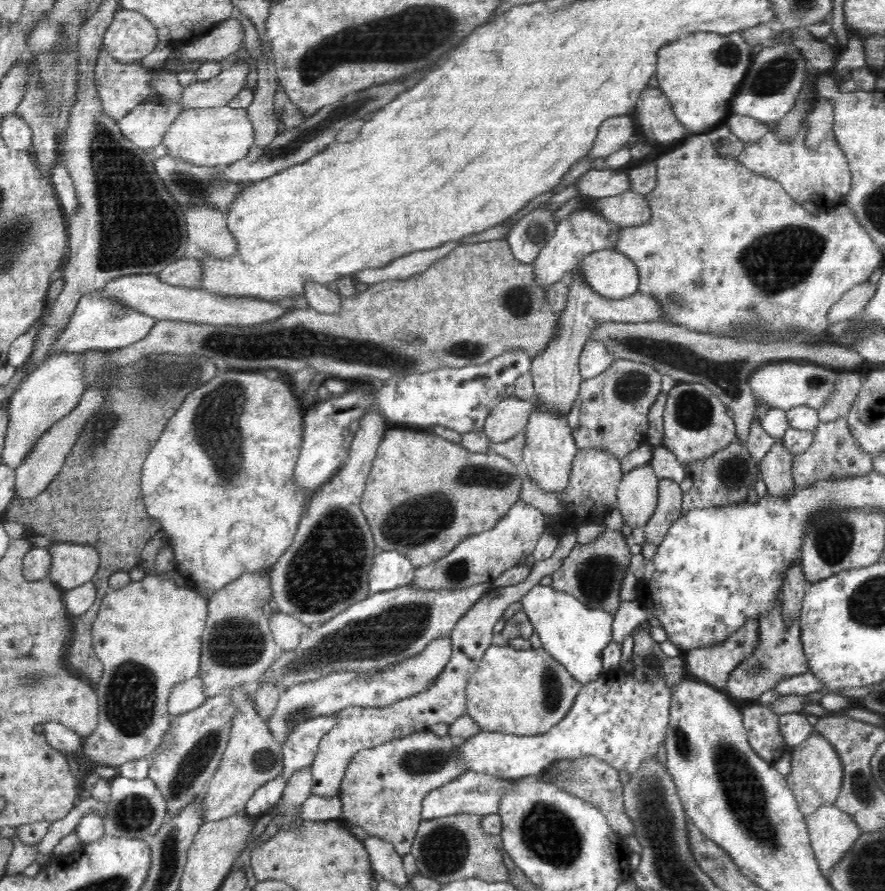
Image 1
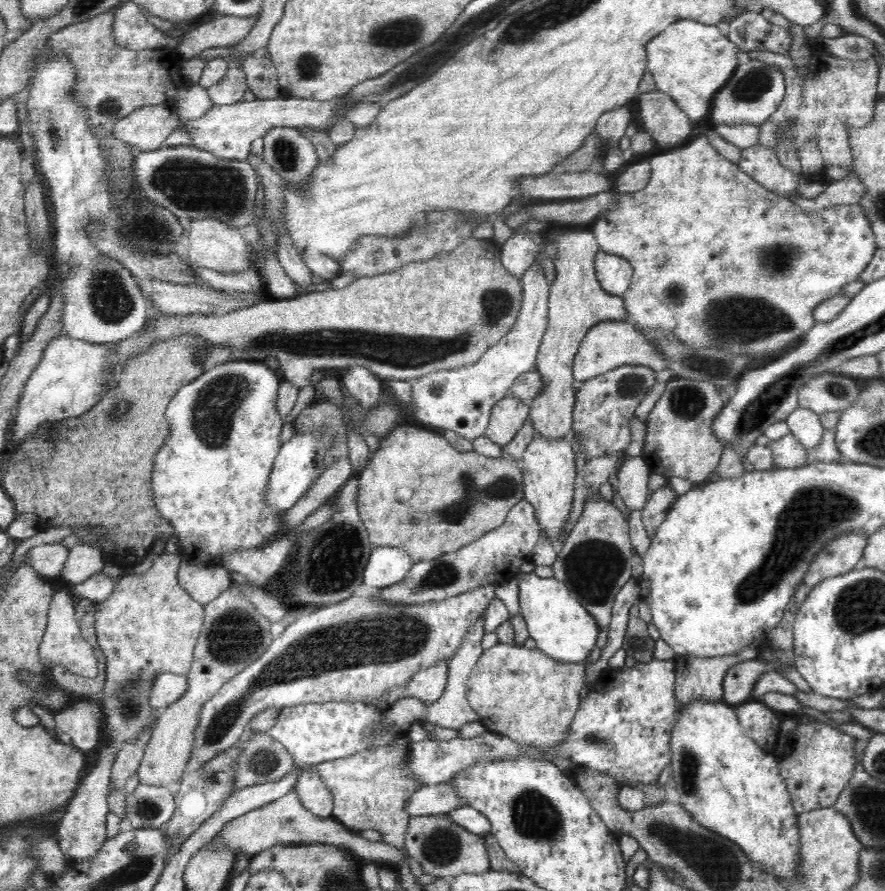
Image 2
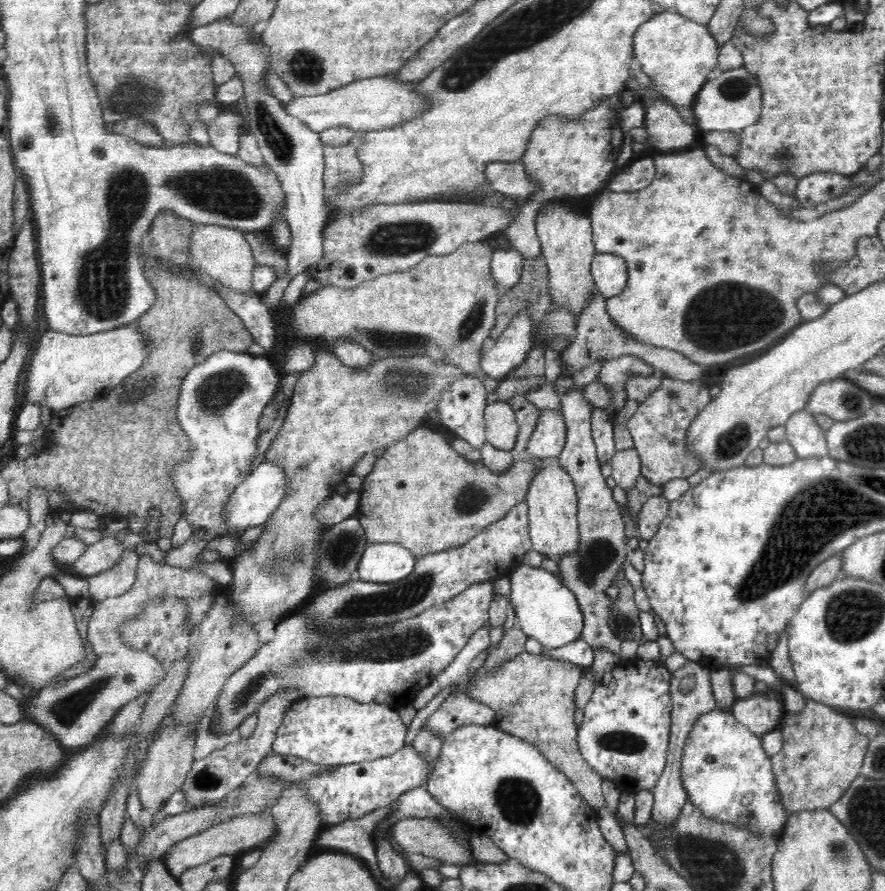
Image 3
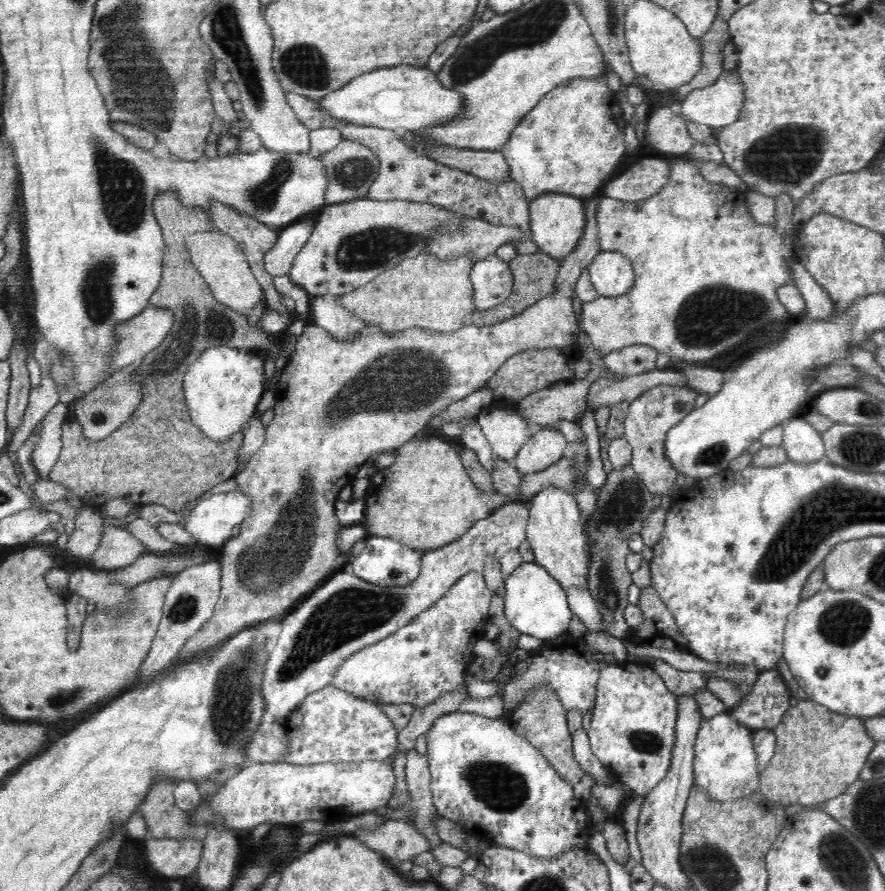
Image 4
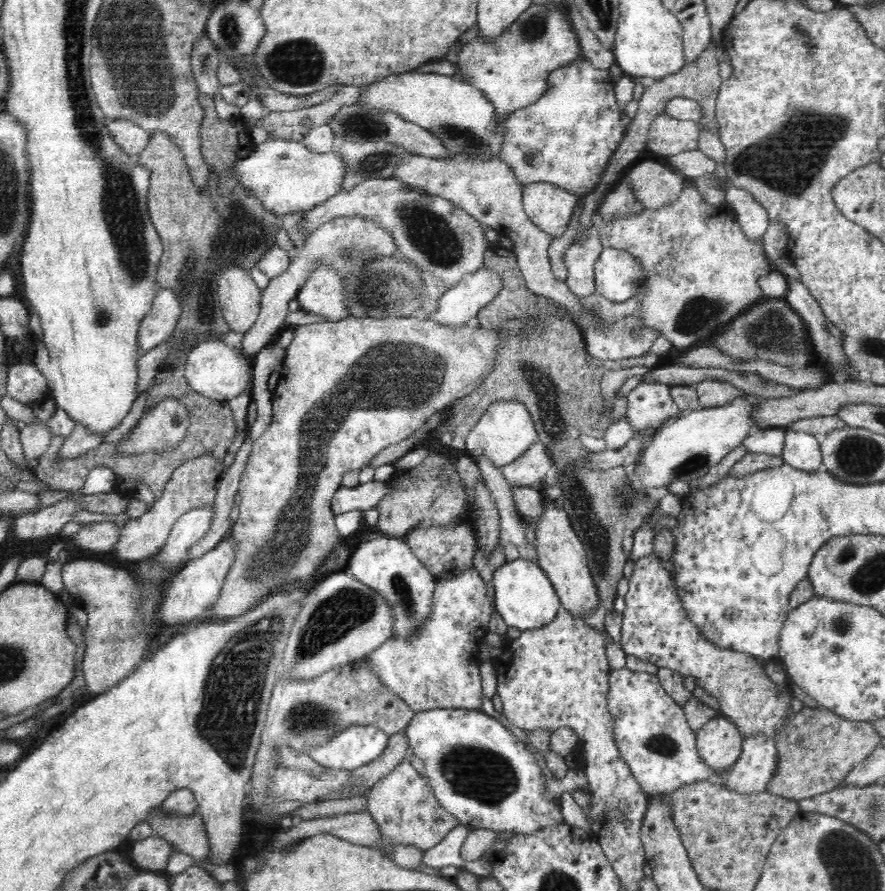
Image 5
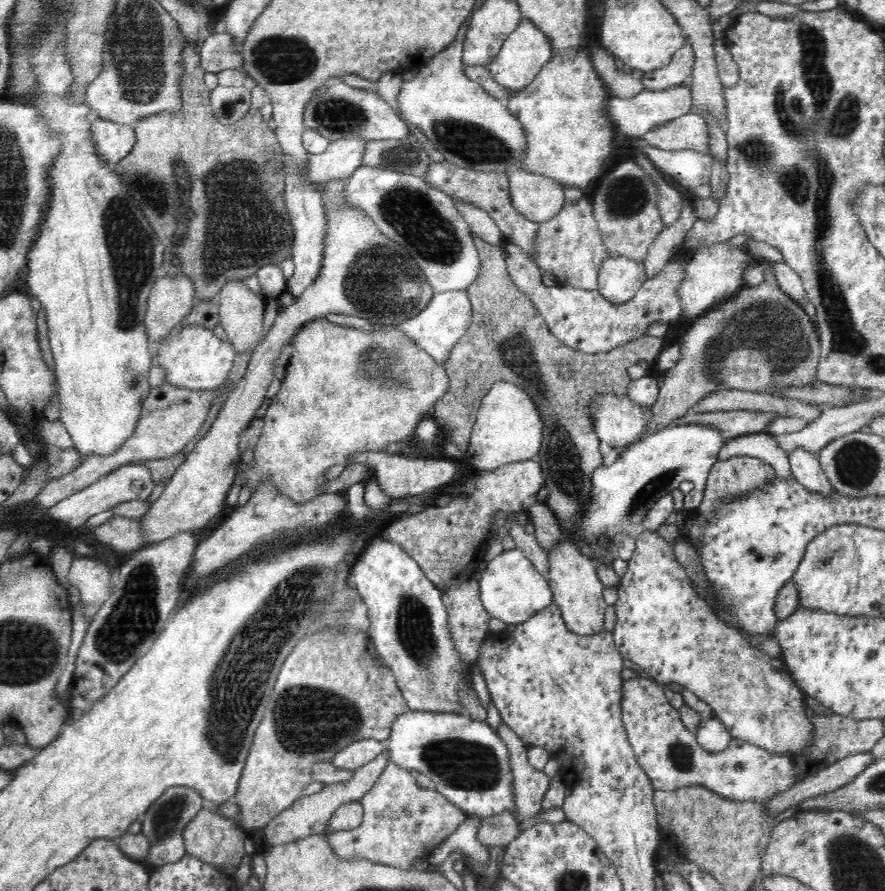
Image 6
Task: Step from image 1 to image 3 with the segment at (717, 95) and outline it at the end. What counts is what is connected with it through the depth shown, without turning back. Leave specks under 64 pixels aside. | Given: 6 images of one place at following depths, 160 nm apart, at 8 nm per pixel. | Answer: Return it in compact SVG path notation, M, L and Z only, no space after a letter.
M665 10L638 28L635 34L635 57L642 72L652 80L652 87L675 106L694 106L706 75L717 65L720 46L709 27L682 14Z

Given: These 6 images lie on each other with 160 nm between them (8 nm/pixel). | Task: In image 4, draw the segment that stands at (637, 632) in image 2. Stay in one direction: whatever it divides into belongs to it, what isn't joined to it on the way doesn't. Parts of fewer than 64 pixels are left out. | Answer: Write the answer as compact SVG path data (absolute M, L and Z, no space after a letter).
M631 466L624 470L613 470L607 475L607 483L596 489L596 518L588 520L583 526L589 561L587 588L600 609L601 624L606 632L623 639L632 633L625 617L629 604L628 588L632 584L631 574L625 563L627 554L631 553L628 549L628 538L633 534L641 535L644 520L652 514L654 508L664 506L664 500L668 502L670 498L648 491Z

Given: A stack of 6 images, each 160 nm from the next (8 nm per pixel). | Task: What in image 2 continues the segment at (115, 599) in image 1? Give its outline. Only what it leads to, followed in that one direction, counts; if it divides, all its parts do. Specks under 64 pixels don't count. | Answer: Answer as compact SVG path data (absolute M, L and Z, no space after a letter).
M161 551L161 553L156 552L156 555L157 557L153 560L148 572L145 572L142 575L132 574L122 576L120 582L116 582L117 586L113 588L113 594L110 595L105 602L95 604L93 613L91 614L91 617L95 619L94 626L96 627L98 646L104 653L107 662L105 685L100 696L106 697L106 700L104 700L104 718L106 718L106 720L104 720L104 736L106 736L106 740L118 740L118 742L110 742L110 744L118 744L119 742L122 742L122 744L124 744L124 742L132 744L132 742L140 741L141 737L149 730L148 728L154 726L154 722L156 722L156 713L154 713L154 707L150 705L152 686L154 686L158 674L172 673L187 675L189 673L193 661L193 654L195 653L195 644L197 643L205 621L204 607L196 602L196 600L179 585L178 572L181 556L176 553L173 554L164 551Z

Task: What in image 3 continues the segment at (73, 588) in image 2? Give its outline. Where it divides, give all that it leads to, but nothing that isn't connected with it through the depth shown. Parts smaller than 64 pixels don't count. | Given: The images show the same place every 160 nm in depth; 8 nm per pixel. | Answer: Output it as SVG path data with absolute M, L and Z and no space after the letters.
M126 549L112 568L88 577L91 599L98 602L129 593L136 582L138 557L135 550Z

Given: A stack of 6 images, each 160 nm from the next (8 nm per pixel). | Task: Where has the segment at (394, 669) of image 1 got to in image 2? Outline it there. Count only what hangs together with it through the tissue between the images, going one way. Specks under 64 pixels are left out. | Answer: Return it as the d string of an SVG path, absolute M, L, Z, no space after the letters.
M449 658L438 659L436 663L422 667L402 685L388 687L379 697L368 699L365 704L384 710L388 705L404 697L414 697L422 702L436 702L444 692L449 672Z

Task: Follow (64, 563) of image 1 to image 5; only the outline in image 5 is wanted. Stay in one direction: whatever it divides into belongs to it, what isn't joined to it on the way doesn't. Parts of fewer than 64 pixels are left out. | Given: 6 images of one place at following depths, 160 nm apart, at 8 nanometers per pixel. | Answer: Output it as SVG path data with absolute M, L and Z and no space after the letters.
M212 457L191 460L186 465L180 466L175 475L172 476L171 481L168 482L163 497L157 499L143 516L130 520L121 528L121 536L113 544L111 552L114 552L114 556L118 559L131 562L142 561L143 558L149 558L149 556L156 554L159 548L165 545L173 525L180 516L192 508L210 506L215 502L218 488L226 470L223 459L214 460Z

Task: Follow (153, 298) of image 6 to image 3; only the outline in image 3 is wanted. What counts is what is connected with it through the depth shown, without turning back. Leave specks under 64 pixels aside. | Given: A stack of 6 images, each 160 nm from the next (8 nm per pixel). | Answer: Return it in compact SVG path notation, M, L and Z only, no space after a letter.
M136 322L122 326L122 328L107 330L104 333L80 336L48 330L39 338L36 352L30 362L30 372L28 372L28 402L32 402L32 404L44 402L52 410L62 411L62 408L75 407L103 397L129 374L138 370L144 364L148 352L141 340L140 332L137 332Z

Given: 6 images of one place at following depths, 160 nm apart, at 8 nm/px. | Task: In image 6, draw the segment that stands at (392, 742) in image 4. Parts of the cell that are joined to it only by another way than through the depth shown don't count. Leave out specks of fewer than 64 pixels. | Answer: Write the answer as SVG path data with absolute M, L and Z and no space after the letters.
M365 739L358 742L352 742L340 750L332 760L332 764L337 767L356 770L364 766L367 762L374 760L378 754L384 752L387 741L378 741L374 739Z

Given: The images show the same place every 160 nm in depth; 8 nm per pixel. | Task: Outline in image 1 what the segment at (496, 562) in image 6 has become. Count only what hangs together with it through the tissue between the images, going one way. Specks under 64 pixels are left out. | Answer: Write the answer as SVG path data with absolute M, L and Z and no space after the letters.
M551 585L534 586L520 602L542 642L542 648L561 662L580 684L592 682L601 675L604 671L602 650L612 641L612 611L586 606L570 594L555 590Z

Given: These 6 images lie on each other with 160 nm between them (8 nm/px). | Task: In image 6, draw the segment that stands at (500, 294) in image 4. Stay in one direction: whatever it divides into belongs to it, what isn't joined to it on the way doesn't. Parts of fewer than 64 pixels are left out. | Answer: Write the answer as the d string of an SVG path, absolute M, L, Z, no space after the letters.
M452 290L442 293L433 293L432 300L428 306L409 321L404 321L396 326L402 329L408 337L415 339L418 345L432 355L436 361L444 363L455 344L464 336L468 330L473 312L470 299L465 290Z

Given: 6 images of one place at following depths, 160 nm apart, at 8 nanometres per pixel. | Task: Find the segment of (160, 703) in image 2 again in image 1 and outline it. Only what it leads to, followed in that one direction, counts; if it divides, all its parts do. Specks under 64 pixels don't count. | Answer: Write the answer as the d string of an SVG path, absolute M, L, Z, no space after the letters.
M196 676L175 686L167 709L175 717L198 709L206 700L208 695L206 695L206 687L203 686L203 679Z

